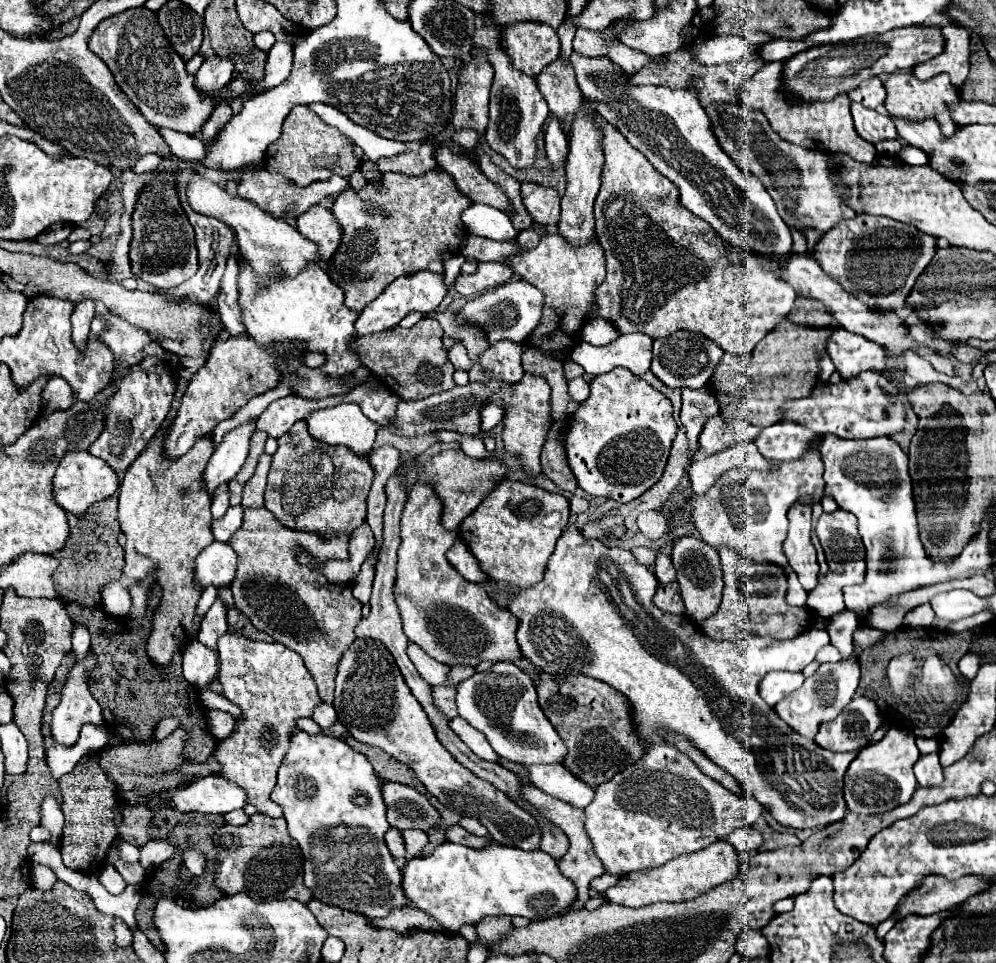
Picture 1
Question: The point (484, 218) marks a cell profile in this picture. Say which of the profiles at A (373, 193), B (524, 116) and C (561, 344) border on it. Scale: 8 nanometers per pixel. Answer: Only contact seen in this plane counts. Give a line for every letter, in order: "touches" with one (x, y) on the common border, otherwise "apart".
A: touches (462, 220)
B: apart
C: touches (490, 238)

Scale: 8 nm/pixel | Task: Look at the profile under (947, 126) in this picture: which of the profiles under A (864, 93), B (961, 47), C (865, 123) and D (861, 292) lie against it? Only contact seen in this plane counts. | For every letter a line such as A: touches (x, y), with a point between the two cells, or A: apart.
A: touches (886, 94)
B: touches (934, 76)
C: touches (887, 112)
D: apart

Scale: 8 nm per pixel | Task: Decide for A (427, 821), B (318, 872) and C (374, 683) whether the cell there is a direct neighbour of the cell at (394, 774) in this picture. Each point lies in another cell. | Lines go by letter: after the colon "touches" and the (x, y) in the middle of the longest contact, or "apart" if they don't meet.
A: touches (408, 786)
B: touches (364, 756)
C: touches (393, 758)

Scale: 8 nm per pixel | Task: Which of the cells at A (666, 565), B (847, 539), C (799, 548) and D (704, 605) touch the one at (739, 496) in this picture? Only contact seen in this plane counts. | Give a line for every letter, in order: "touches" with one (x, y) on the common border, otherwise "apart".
A: apart
B: touches (806, 599)
C: touches (790, 565)
D: touches (706, 542)

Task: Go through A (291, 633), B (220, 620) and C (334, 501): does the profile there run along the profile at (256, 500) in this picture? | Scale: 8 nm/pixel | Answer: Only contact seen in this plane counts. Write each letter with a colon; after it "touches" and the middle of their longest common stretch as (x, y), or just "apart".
A: touches (253, 507)
B: apart
C: touches (266, 481)

